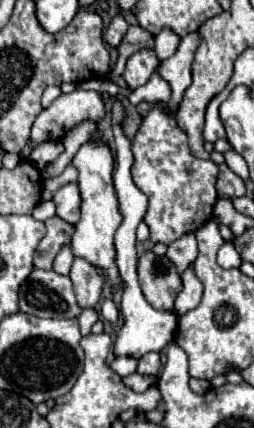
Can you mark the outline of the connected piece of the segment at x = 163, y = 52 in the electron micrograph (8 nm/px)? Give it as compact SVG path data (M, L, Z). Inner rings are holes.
M169 27L161 29L155 35L155 51L157 51L159 61L171 57L177 51L177 43L181 43L181 37L175 31L169 31Z

